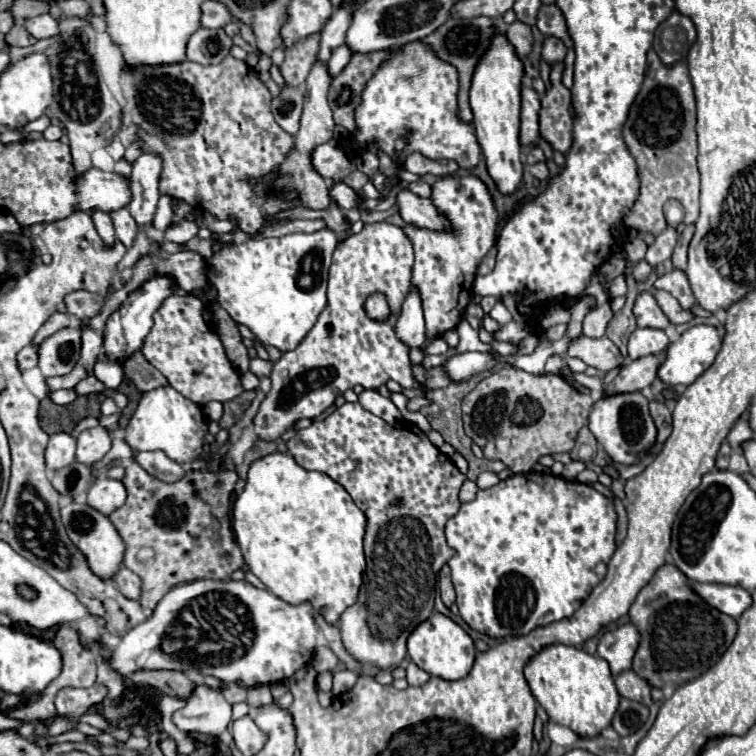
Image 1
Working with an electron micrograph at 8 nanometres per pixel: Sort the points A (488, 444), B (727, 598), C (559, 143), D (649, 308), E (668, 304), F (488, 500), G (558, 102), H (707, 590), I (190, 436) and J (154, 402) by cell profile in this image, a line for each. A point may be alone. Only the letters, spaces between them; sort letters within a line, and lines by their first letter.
A
B H
C G
D
E
F
I J

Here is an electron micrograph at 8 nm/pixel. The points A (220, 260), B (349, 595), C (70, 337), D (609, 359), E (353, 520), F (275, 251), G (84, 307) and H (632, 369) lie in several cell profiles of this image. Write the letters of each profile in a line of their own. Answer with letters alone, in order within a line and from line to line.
A F
B E
C
D
G
H

